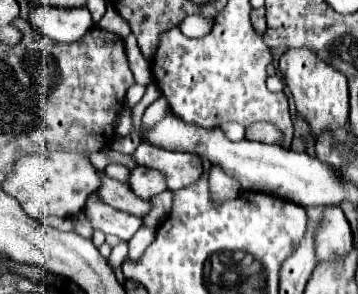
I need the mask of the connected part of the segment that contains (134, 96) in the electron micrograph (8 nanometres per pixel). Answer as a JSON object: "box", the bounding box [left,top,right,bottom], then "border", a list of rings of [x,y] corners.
{"box":[126,84,146,108],"border":[[[134,84],[134,86],[128,90],[128,94],[126,94],[126,104],[128,104],[130,108],[134,108],[134,106],[142,100],[144,90],[146,90],[146,86],[142,86],[142,84]]]}

